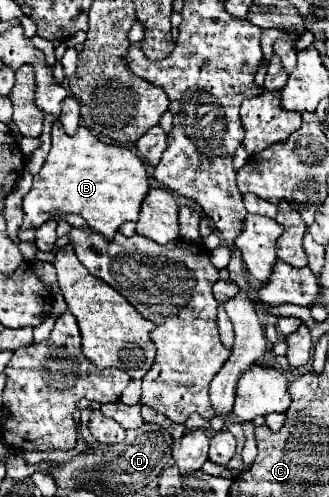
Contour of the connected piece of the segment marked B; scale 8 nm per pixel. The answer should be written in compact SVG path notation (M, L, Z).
M54 122L52 124L52 148L50 148L50 154L48 154L42 170L34 176L34 184L32 184L30 192L24 196L25 215L18 233L28 230L28 228L36 230L44 222L48 222L50 218L60 216L60 214L78 214L90 224L92 232L98 232L104 238L114 238L114 234L118 232L118 228L124 222L128 222L128 220L138 222L140 208L142 208L142 202L144 202L148 190L150 190L150 182L148 182L146 166L132 150L128 150L124 146L116 146L116 144L104 144L84 126L80 126L74 136L68 136L64 132L62 124Z

